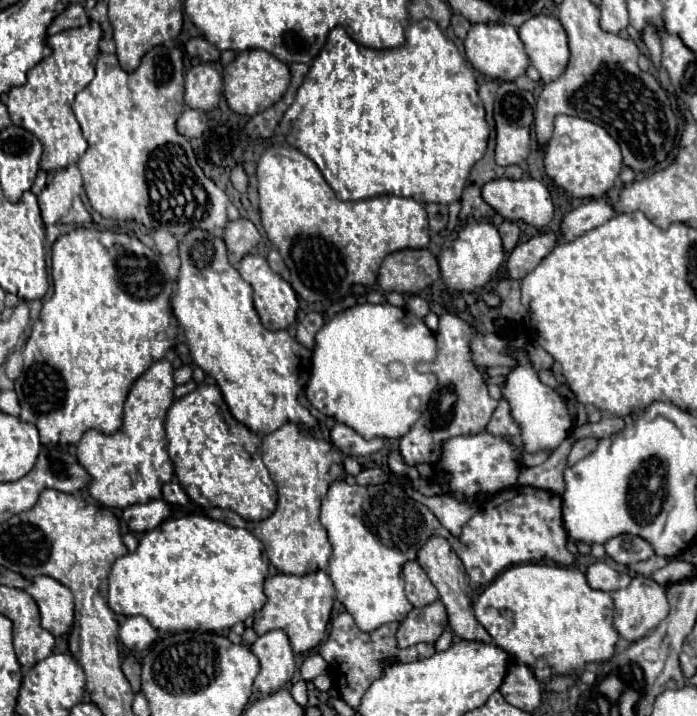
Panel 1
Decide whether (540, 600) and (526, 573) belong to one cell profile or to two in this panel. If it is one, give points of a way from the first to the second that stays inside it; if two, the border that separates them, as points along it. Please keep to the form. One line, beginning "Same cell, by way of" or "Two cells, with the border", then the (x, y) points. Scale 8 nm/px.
Same cell, by way of (531, 586)

